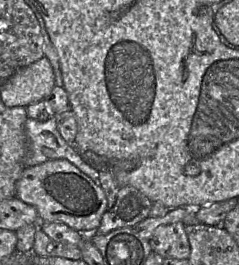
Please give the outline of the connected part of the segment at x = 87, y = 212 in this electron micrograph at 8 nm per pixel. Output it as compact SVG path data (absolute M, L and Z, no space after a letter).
M67 159L26 167L16 184L16 196L36 208L40 222L59 221L85 235L97 231L107 209L101 186Z

